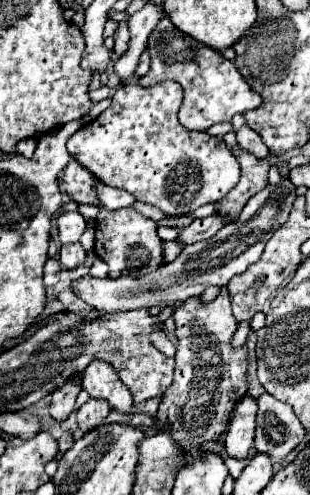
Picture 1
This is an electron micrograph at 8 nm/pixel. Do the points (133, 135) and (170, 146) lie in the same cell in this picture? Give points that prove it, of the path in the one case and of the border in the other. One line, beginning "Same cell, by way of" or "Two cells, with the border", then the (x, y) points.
Same cell, by way of (150, 147)

